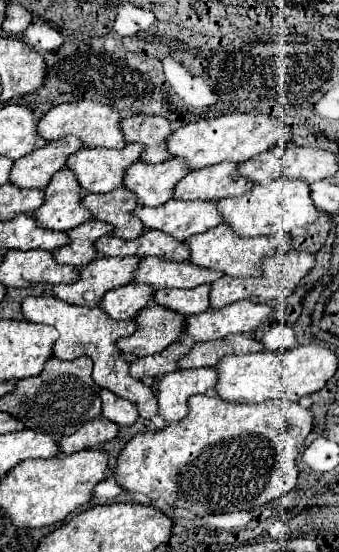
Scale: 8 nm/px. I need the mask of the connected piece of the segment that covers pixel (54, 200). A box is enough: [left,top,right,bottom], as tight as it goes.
[31,168,91,230]

